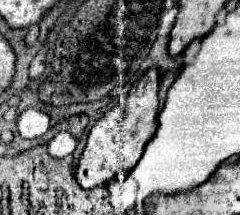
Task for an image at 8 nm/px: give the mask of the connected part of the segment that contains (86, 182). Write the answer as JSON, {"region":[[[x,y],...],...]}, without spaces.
{"region":[[[151,67],[145,71],[145,75],[133,83],[127,101],[123,109],[111,109],[107,111],[89,131],[87,145],[81,153],[79,165],[77,165],[77,183],[85,189],[107,185],[113,179],[117,179],[119,173],[127,173],[135,167],[139,157],[143,155],[145,145],[151,141],[153,131],[157,129],[157,109],[159,109],[159,71],[157,67]]]}

